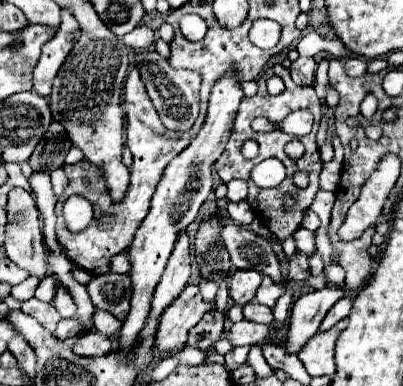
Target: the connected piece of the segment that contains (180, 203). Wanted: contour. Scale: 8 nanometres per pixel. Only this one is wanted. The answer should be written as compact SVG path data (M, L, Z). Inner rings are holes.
M229 68L211 88L207 118L205 118L199 134L191 140L191 144L181 154L177 154L167 164L167 168L161 176L155 198L151 200L151 210L149 210L147 218L143 220L141 228L137 230L131 248L127 250L129 260L131 260L131 268L133 268L129 274L131 274L131 282L135 286L135 294L131 298L131 314L125 318L123 328L119 332L121 334L121 338L119 338L121 348L119 350L127 350L127 346L131 346L131 342L135 342L139 330L145 326L149 306L151 306L151 294L155 292L155 286L157 286L157 282L165 270L165 264L175 248L177 236L195 220L199 206L213 190L211 166L219 160L219 156L225 150L225 144L227 144L229 134L233 130L233 120L235 120L235 114L239 110L239 102L243 96L245 94L241 90L239 76L237 76L235 68Z

